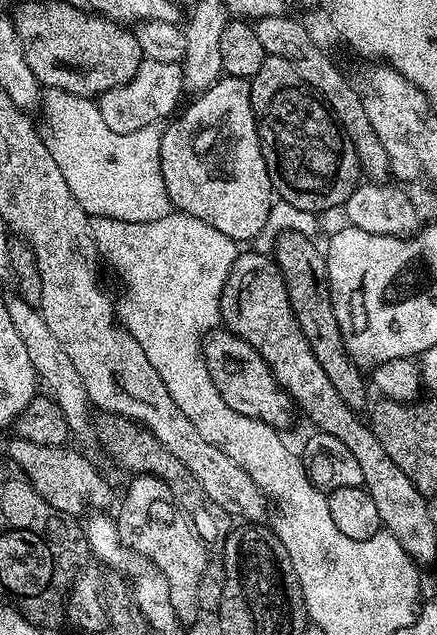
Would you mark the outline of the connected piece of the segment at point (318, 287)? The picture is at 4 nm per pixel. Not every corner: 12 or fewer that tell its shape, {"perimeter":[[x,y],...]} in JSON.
{"perimeter":[[284,232],[272,258],[300,333],[340,401],[367,406],[368,379],[346,351],[326,256]]}

